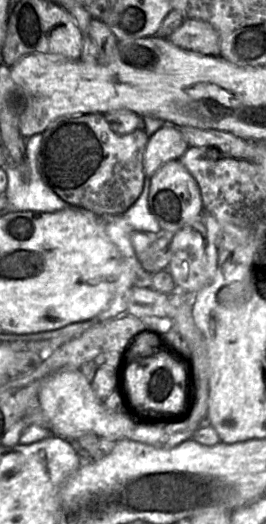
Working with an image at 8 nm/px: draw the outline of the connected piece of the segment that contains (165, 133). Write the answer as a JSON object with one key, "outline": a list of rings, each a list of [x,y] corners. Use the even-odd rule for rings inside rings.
{"outline":[[[173,124],[163,125],[150,137],[144,155],[145,176],[152,177],[164,164],[180,159],[189,144],[180,128]]]}

